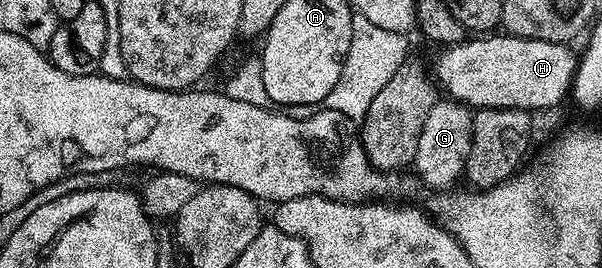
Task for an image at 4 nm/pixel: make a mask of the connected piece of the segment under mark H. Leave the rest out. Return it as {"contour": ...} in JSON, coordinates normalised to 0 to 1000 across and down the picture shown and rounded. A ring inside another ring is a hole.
{"contour":[[[807,127],[799,142],[776,142],[764,164],[751,164],[733,183],[728,228],[718,254],[718,284],[726,325],[746,369],[759,373],[782,410],[797,403],[870,403],[892,422],[892,403],[920,403],[944,358],[953,280],[960,257],[962,213],[953,201],[945,160],[925,164],[902,149],[879,149],[846,127]]]}

